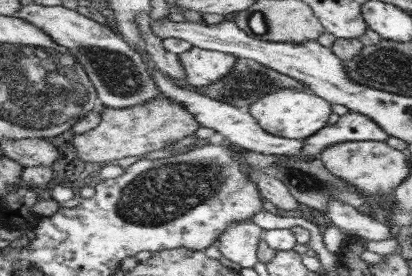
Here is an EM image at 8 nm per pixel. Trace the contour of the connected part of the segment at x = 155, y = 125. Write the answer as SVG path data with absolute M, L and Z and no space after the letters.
M160 98L155 102L145 102L137 107L123 109L102 107L101 115L103 119L95 129L77 134L73 138L78 157L84 162L104 165L110 161L117 161L117 159L136 155L139 157L149 151L159 151L159 149L165 149L167 145L173 145L189 135L194 135L200 126L195 115L187 111L183 103L168 98Z

